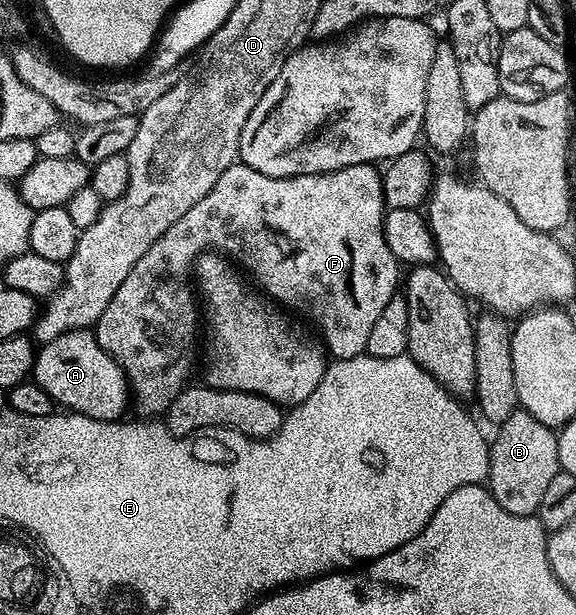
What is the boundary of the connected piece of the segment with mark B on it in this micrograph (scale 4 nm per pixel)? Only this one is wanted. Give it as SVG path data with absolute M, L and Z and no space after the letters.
M517 409L503 423L498 424L495 435L495 443L490 444L491 472L485 480L491 496L505 509L514 515L535 515L541 505L541 497L545 497L545 489L549 489L553 477L560 473L559 458L557 457L556 432L546 427L537 417L533 417L528 411Z

